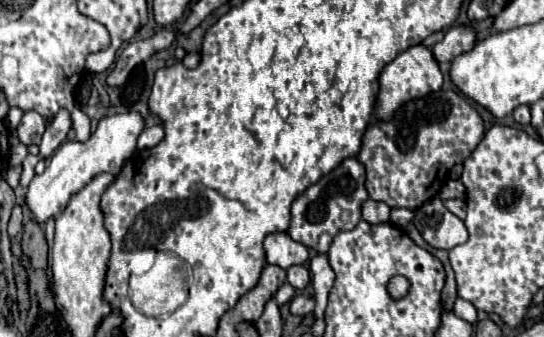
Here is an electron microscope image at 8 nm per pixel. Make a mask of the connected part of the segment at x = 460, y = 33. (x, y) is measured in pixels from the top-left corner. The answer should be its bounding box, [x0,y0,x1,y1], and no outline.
[433,26,475,64]

